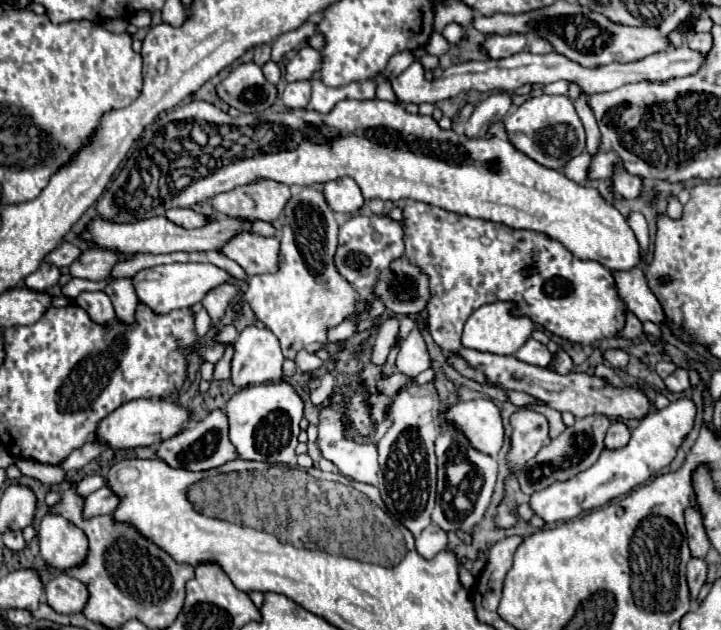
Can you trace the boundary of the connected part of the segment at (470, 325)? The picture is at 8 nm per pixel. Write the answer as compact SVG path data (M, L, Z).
M500 301L500 303L482 305L466 321L464 333L462 333L462 345L476 349L476 351L496 353L496 355L514 355L528 341L532 327L534 327L534 323L528 317L512 317L510 315L510 303Z

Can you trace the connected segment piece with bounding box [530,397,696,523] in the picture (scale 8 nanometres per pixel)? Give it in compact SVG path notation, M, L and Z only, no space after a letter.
M688 397L678 399L660 411L652 411L632 431L630 443L626 447L616 451L604 449L600 459L588 471L582 471L568 483L552 483L552 487L536 491L530 499L532 511L546 523L560 523L578 517L582 511L598 509L608 501L632 491L634 487L658 475L666 465L672 463L678 447L694 429L694 419L696 419L696 403Z

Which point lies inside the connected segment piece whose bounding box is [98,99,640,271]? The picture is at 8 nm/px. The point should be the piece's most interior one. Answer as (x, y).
(487, 178)

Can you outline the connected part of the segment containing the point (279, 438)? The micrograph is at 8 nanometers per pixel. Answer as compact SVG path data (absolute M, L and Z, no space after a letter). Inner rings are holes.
M262 383L244 387L234 393L224 409L230 423L230 443L234 445L240 459L246 461L264 461L264 463L296 463L296 445L298 445L298 421L302 419L304 401L288 383Z

